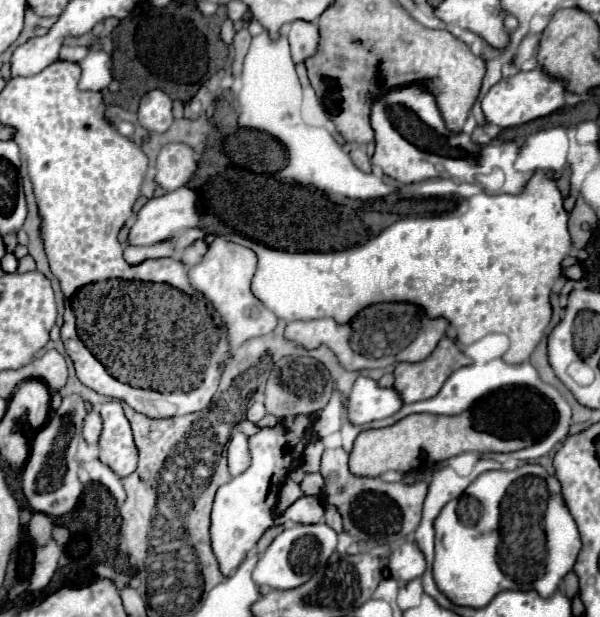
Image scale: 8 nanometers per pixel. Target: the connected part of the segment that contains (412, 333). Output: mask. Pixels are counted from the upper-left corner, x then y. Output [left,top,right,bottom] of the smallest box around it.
[286,302,448,372]

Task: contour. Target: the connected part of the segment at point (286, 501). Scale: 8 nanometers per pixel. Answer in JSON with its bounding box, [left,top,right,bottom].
[278,478,303,510]

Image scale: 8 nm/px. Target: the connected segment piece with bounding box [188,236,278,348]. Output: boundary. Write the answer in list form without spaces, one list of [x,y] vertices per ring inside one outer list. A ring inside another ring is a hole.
[[[216,236],[216,240],[208,246],[204,260],[188,270],[192,286],[202,292],[222,314],[228,326],[228,338],[232,348],[240,346],[248,338],[270,334],[278,324],[278,318],[250,290],[250,280],[256,272],[256,264],[258,258],[250,248],[226,240],[224,236]]]

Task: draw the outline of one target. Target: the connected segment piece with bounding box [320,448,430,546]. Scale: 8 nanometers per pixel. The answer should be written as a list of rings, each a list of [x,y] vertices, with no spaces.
[[[328,448],[328,450],[324,450],[320,474],[326,480],[326,486],[324,486],[324,492],[322,492],[324,502],[326,504],[334,504],[338,508],[338,512],[342,514],[342,520],[344,520],[344,532],[350,534],[356,542],[378,542],[378,544],[394,546],[400,540],[408,538],[416,530],[416,526],[420,524],[422,502],[426,498],[426,490],[428,490],[428,482],[430,480],[424,480],[424,482],[408,486],[408,484],[402,484],[402,482],[384,482],[382,478],[360,478],[360,476],[354,476],[348,470],[348,452],[344,448]]]

